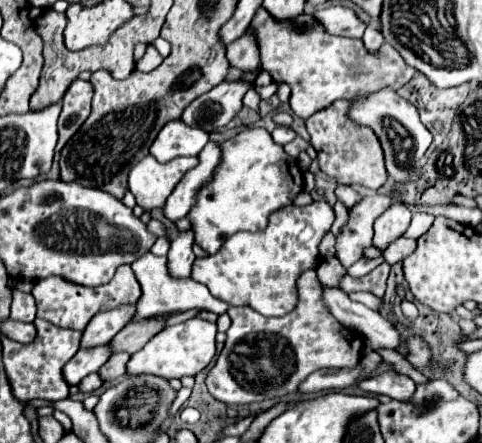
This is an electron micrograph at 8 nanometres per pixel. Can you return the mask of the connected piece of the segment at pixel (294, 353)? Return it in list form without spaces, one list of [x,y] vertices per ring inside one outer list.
[[[316,271],[304,273],[298,281],[302,281],[302,301],[284,317],[262,317],[246,307],[228,309],[232,319],[226,333],[228,339],[206,377],[208,391],[214,399],[226,405],[280,399],[294,393],[298,383],[318,369],[354,369],[358,365],[363,339],[356,332],[344,329],[324,305]]]

